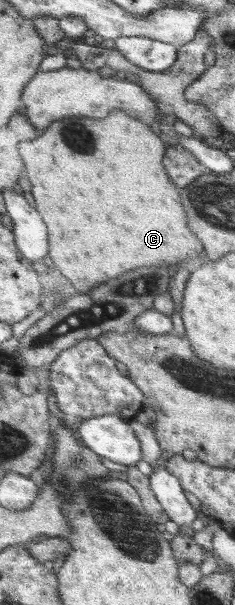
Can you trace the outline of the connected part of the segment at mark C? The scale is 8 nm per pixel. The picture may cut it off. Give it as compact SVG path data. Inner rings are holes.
M114 110L112 114L103 119L91 119L85 117L73 117L73 118L63 118L60 121L54 122L52 126L50 126L47 130L42 131L42 135L37 137L37 139L33 139L32 141L20 142L18 145L18 155L21 157L20 161L23 163L23 167L25 169L25 176L31 182L31 192L33 193L33 197L35 197L35 203L37 203L37 211L41 211L41 215L45 215L45 223L49 223L49 233L48 233L48 243L51 247L48 253L54 262L54 265L58 268L58 270L71 282L71 285L75 287L78 293L87 293L89 290L95 289L97 286L100 286L101 283L108 282L111 279L117 279L123 274L127 274L129 271L141 269L143 267L165 267L165 265L177 265L177 263L181 263L181 267L186 263L191 263L191 261L195 261L195 259L199 259L199 257L203 257L204 247L197 240L197 237L193 234L193 231L187 227L187 215L185 215L185 211L183 211L183 205L181 205L181 197L179 197L179 191L177 191L177 187L175 187L176 183L173 183L171 177L168 176L167 169L163 165L164 155L165 155L165 145L163 145L163 141L153 133L153 131L149 131L149 127L147 125L143 125L143 121L141 119L136 119L135 117L129 116L127 113L123 111Z

